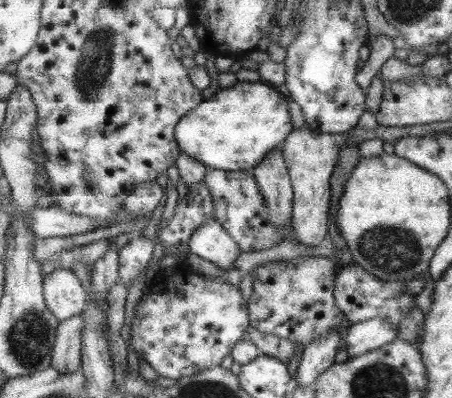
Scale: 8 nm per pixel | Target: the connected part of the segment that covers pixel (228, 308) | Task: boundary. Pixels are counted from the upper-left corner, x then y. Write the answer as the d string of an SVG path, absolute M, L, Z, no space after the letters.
M184 263L176 273L159 271L152 279L149 292L134 307L131 325L131 345L138 359L149 363L162 377L177 379L190 377L215 366L222 366L225 357L231 355L236 344L251 325L249 304L241 289L227 283L222 277L210 277L198 273L192 265Z

